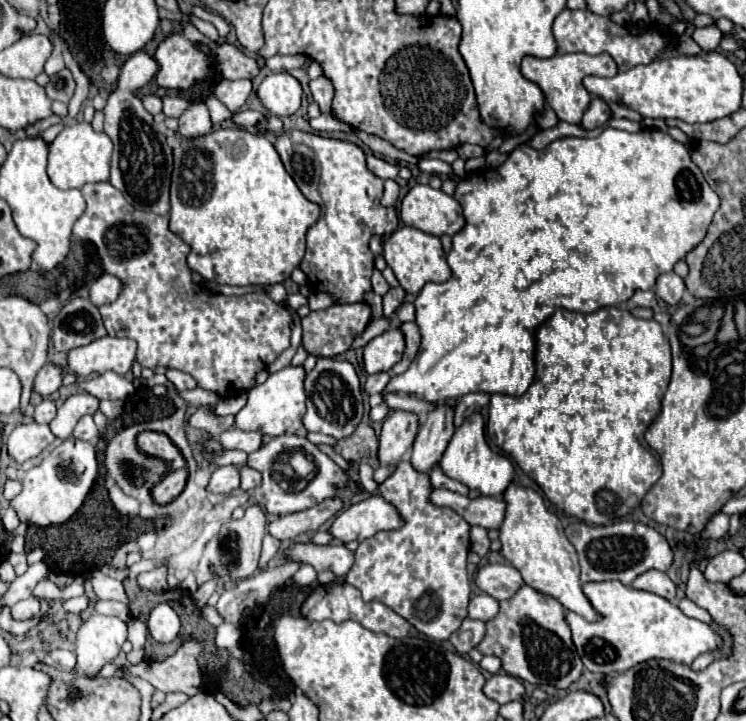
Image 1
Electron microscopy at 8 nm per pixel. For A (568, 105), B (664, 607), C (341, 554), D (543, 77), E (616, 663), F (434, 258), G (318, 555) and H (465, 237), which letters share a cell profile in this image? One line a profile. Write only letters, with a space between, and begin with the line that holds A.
A D
B E
C G
F
H

